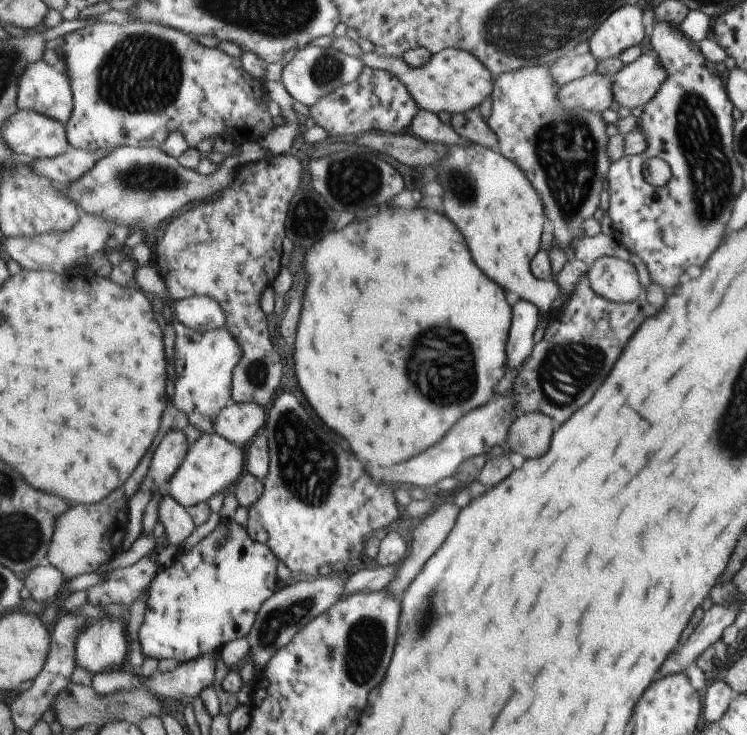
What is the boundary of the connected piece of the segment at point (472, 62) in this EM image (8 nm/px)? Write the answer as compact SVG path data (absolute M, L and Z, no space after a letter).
M445 49L432 56L432 59L422 67L410 67L404 57L384 57L379 53L365 53L361 60L365 66L383 69L393 73L414 96L422 110L430 110L435 114L449 112L457 114L477 109L485 98L494 92L496 79L487 65L473 53L463 49Z

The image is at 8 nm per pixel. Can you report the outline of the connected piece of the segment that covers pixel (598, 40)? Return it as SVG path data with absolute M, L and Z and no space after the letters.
M642 4L623 5L611 13L587 41L596 62L616 57L621 50L643 43Z

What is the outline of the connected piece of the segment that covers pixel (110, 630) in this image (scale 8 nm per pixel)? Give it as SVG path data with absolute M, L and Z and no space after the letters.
M112 616L85 628L76 642L76 664L93 675L121 666L129 654L125 629L126 624Z

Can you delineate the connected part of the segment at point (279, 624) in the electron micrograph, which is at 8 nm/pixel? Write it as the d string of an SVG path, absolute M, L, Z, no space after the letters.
M347 573L333 574L327 577L318 577L314 580L289 582L281 585L275 594L268 598L259 609L258 620L255 621L247 638L251 645L248 659L253 661L257 668L257 676L263 674L268 662L274 654L286 647L312 620L327 612L336 602L344 596Z

